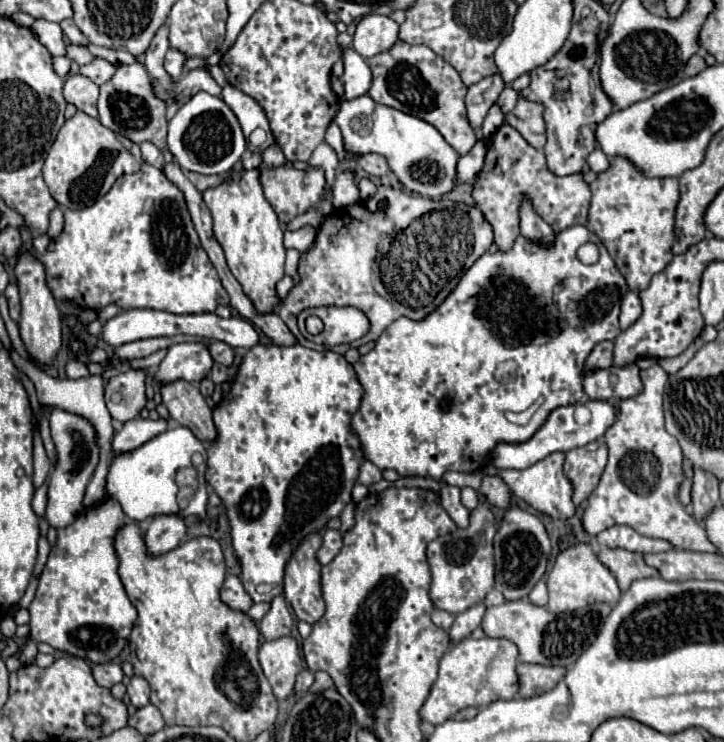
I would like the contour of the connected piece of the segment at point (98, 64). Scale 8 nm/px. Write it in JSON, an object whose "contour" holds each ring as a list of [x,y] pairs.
{"contour":[[[95,59],[93,63],[81,67],[81,75],[85,75],[87,79],[91,79],[97,85],[103,85],[105,81],[109,81],[113,77],[113,73],[115,73],[115,65],[111,65],[105,59]]]}

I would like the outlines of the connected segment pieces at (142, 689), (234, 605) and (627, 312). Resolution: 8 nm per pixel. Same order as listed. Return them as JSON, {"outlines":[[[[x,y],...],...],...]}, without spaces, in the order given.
{"outlines":[[[[133,675],[131,677],[131,681],[129,681],[129,685],[127,685],[127,695],[131,697],[131,703],[139,709],[139,707],[145,707],[145,705],[149,705],[149,683],[143,679],[143,677],[139,677],[139,675]]],[[[229,575],[221,587],[221,601],[225,605],[229,605],[233,611],[243,611],[247,613],[249,607],[253,605],[251,597],[245,593],[243,585],[241,585],[241,579],[235,577],[235,575]]],[[[629,291],[621,301],[621,315],[619,315],[621,329],[627,329],[631,323],[635,323],[639,315],[641,315],[641,301],[633,291]]]]}

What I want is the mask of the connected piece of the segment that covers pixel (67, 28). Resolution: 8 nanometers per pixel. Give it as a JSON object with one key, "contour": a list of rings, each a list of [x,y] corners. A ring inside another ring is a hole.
{"contour":[[[71,19],[63,21],[63,23],[61,23],[61,29],[63,29],[63,33],[67,35],[67,39],[69,39],[73,45],[81,45],[81,47],[87,47],[87,45],[89,45],[89,39],[79,31],[79,27],[77,27]]]}

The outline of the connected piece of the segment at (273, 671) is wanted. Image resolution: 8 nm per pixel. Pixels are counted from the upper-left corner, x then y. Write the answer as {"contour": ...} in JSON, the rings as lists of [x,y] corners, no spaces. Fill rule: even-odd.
{"contour":[[[293,637],[265,641],[259,649],[259,663],[273,687],[273,695],[283,701],[293,691],[295,677],[301,671],[301,655]]]}

